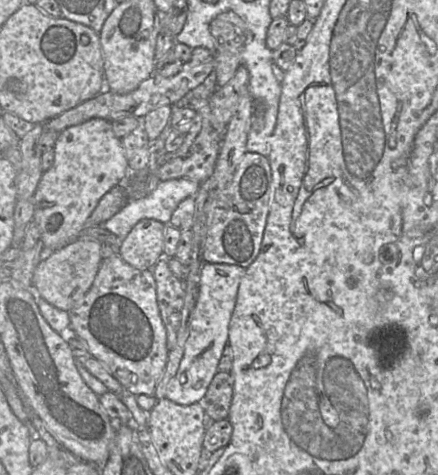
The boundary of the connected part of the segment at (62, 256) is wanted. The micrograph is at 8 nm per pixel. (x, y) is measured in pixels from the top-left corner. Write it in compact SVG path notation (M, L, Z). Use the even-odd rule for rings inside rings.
M78 237L60 249L45 253L34 270L32 285L46 302L70 311L92 286L102 260L101 243L91 237Z

